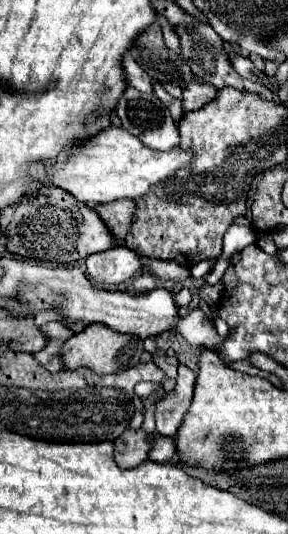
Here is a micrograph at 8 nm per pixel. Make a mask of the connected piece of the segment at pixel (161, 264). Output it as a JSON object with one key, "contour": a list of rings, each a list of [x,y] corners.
{"contour":[[[145,260],[145,272],[155,274],[161,280],[173,280],[173,282],[181,282],[189,276],[189,270],[185,266],[179,266],[169,260]]]}

